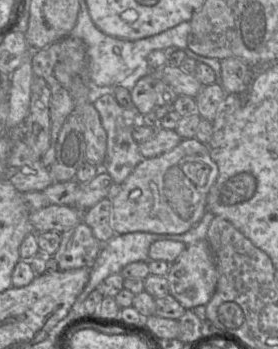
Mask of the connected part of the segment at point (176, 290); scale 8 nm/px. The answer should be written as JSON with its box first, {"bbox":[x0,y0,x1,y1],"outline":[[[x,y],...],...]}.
{"bbox":[166,238,217,309],"outline":[[[207,238],[187,245],[169,265],[166,278],[169,294],[184,309],[206,306],[217,286],[217,270]]]}

